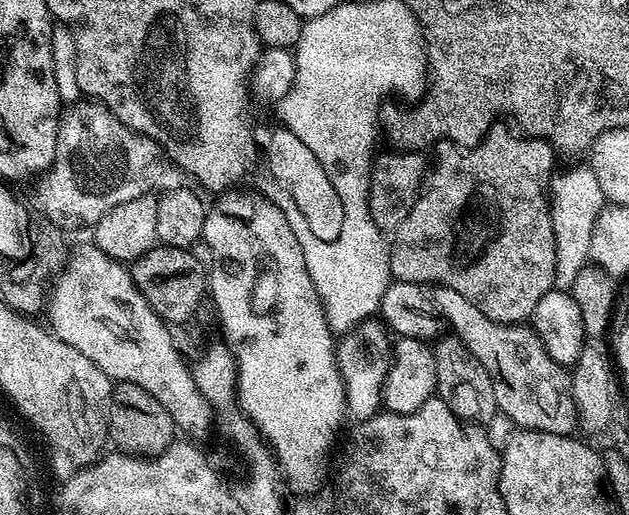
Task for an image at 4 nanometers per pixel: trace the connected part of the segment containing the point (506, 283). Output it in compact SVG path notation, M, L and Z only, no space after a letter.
M500 129L498 135L487 135L469 149L442 141L433 151L435 163L433 159L408 217L392 232L391 276L399 283L430 283L454 289L492 321L525 324L540 305L540 297L554 287L556 241L548 199L540 191L550 161L546 147L541 143L517 143Z

